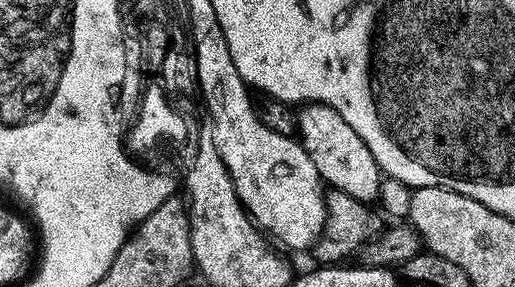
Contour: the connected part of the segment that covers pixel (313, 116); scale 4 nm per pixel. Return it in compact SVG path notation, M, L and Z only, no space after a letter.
M305 104L298 112L298 139L301 146L310 154L310 162L318 166L318 174L329 189L350 194L365 202L376 202L380 198L382 173L374 154L358 138L354 126L325 104Z

